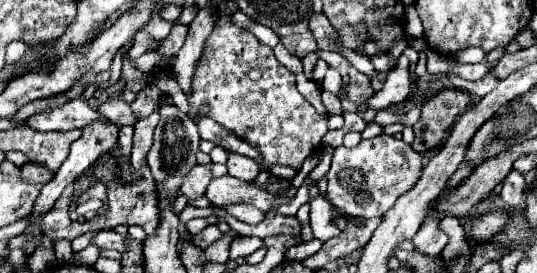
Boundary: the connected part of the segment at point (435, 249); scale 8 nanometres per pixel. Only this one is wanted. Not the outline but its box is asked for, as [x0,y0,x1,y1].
[413,217,448,257]

